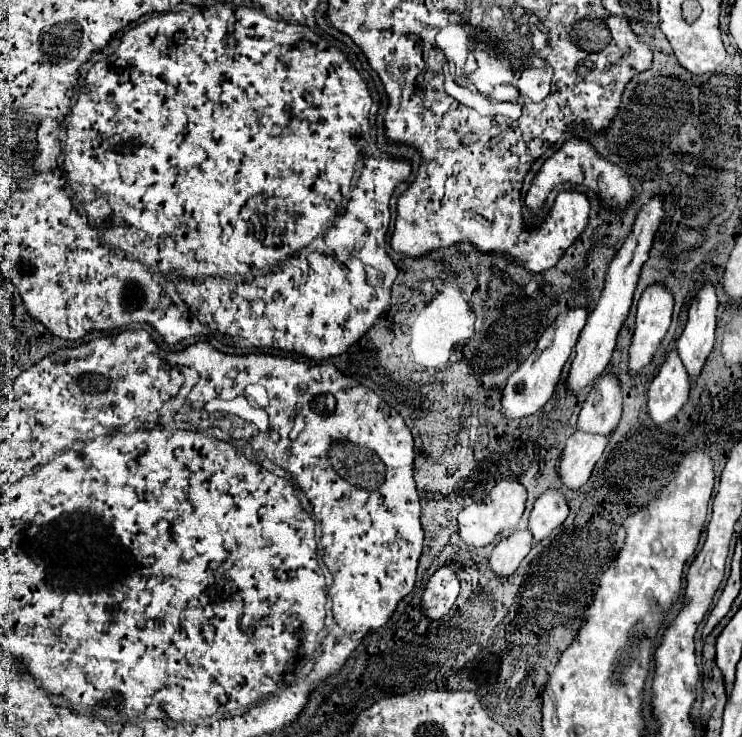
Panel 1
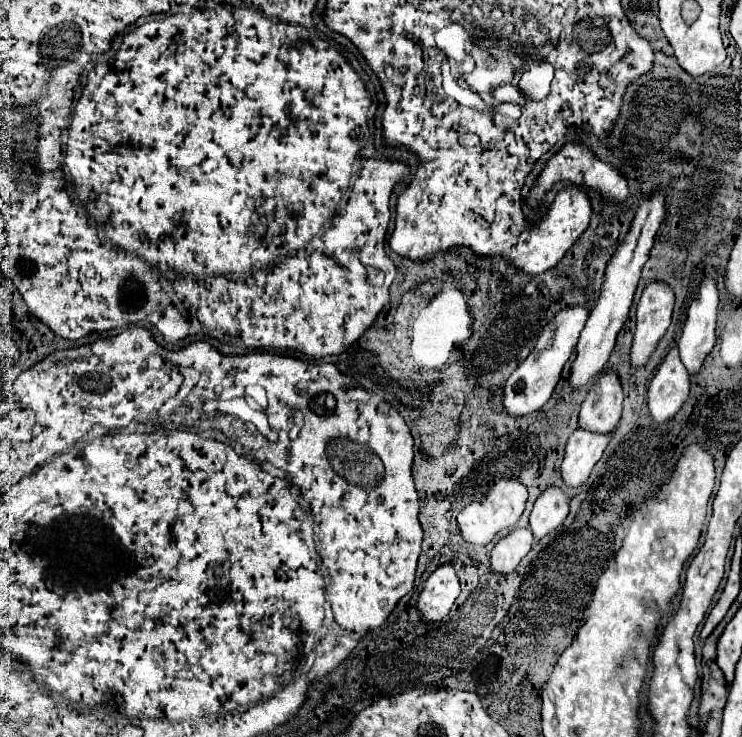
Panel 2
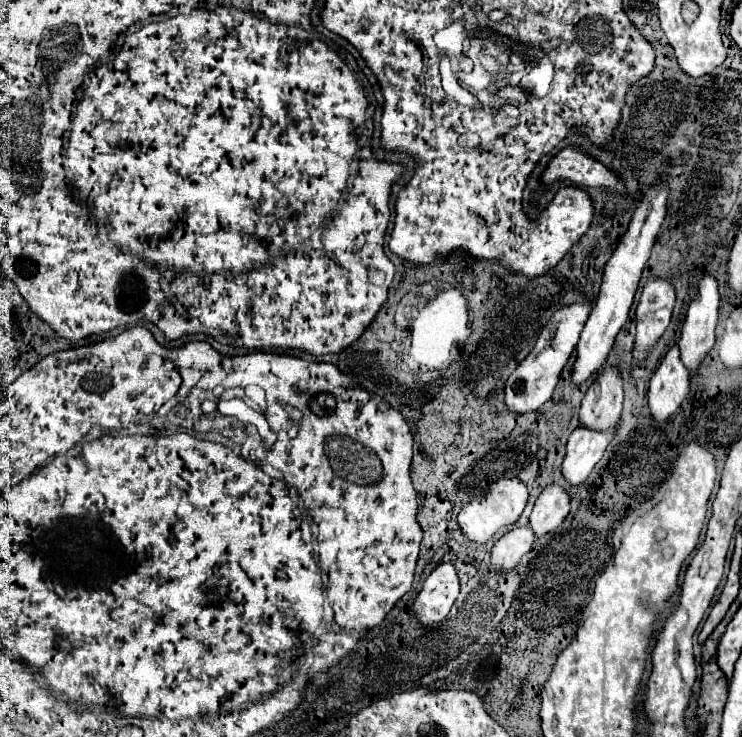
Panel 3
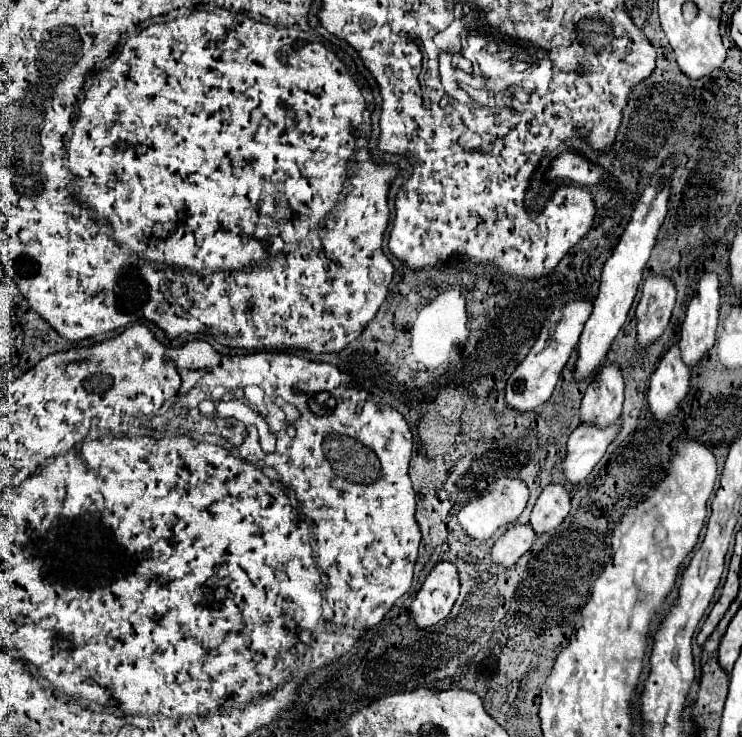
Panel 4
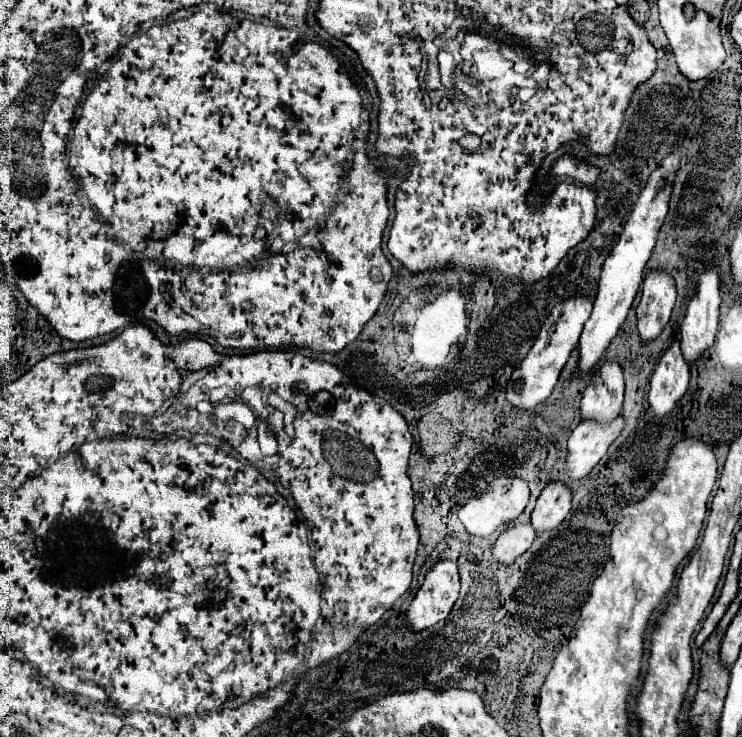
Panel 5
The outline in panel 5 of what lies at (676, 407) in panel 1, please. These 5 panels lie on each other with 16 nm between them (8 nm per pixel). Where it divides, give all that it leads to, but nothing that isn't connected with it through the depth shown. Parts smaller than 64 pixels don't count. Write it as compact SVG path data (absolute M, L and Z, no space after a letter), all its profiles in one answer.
M674 342L660 358L650 378L648 404L656 414L656 418L664 418L672 410L676 410L678 402L688 392L688 380L690 380L690 368L682 358L678 342Z

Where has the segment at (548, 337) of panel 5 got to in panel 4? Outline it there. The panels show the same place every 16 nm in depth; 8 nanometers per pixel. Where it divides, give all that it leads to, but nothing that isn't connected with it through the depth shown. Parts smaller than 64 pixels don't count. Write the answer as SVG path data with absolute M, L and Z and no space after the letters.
M570 302L552 312L548 322L542 326L542 332L540 332L534 348L518 364L518 368L512 372L512 376L506 382L508 408L512 408L516 412L532 412L552 396L552 390L560 378L560 372L566 366L572 350L576 348L580 332L584 328L584 322L588 320L590 312L592 312L590 302Z

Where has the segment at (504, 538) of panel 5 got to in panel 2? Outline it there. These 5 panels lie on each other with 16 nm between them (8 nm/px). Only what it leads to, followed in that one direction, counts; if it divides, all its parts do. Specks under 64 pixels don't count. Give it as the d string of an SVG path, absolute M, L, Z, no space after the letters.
M518 528L512 534L504 536L492 550L490 556L492 570L502 576L512 574L518 568L520 560L530 552L532 544L534 544L534 536L530 528Z

